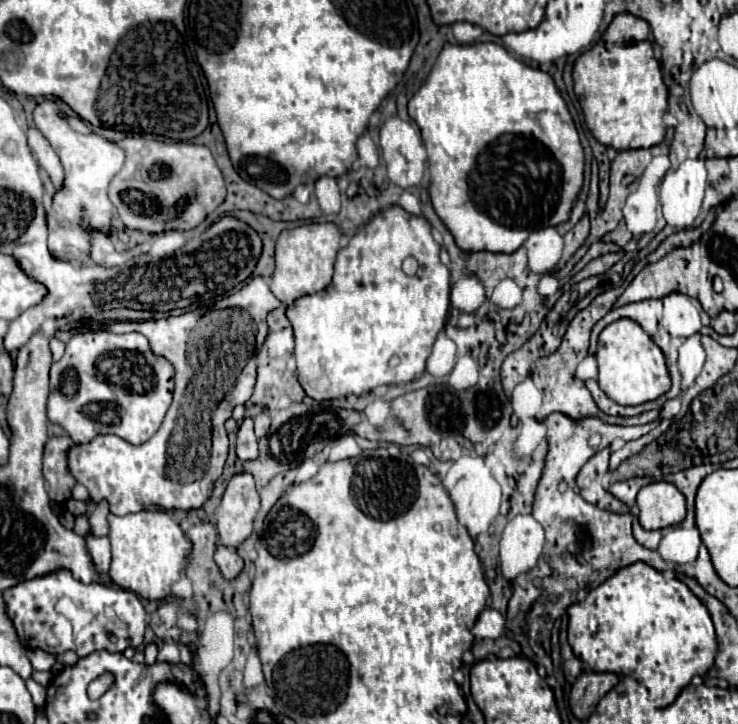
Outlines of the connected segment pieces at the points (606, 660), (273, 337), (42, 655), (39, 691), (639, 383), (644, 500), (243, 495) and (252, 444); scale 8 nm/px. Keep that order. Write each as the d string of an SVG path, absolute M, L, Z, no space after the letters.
M634 563L616 571L600 587L592 589L584 601L574 603L568 609L568 617L568 643L574 655L590 665L592 671L610 671L634 677L648 689L650 697L656 699L656 707L668 707L692 681L692 677L706 675L714 665L718 647L708 609L694 593L690 593L688 585L676 577L664 577L660 571L646 563Z
M291 326L281 331L270 331L268 334L268 350L271 351L274 358L287 352L293 353L294 347L295 341Z
M28 649L26 655L28 655L28 659L30 659L30 663L32 663L32 667L36 671L50 671L54 661L56 661L54 655L50 655L50 653L42 651L42 649Z
M28 679L26 681L26 687L28 687L28 691L30 691L30 695L32 695L32 699L34 699L34 703L40 707L40 705L44 705L44 699L46 699L46 689L42 687L42 685L38 685L34 679Z
M618 319L604 327L598 337L596 361L600 371L600 389L618 405L640 405L646 401L654 401L672 387L664 351L636 321Z
M656 481L640 489L638 509L638 519L644 529L664 529L684 521L686 499L674 483Z
M238 473L228 481L222 501L216 509L220 541L226 547L238 547L252 533L252 521L260 509L260 495L250 473Z
M246 417L238 429L236 455L240 461L254 461L254 457L258 457L258 439L254 435L254 423L250 417Z

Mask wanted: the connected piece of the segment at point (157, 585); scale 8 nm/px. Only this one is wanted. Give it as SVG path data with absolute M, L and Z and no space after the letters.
M138 511L124 517L108 515L112 543L110 579L122 589L130 589L148 601L162 601L170 597L170 587L180 579L192 555L192 541L184 535L178 521L166 511Z

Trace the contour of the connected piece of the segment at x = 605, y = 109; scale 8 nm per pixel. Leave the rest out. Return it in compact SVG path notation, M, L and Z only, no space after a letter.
M630 13L616 15L608 25L606 33L602 35L602 39L576 59L572 77L574 77L574 93L580 99L586 125L596 141L622 151L622 149L652 147L664 139L666 125L662 117L668 107L668 89L662 81L660 63L654 57L654 41L650 35L650 25L644 19Z

